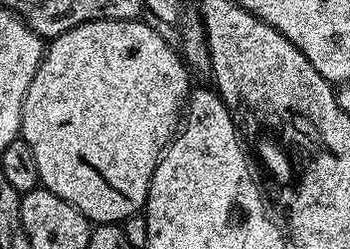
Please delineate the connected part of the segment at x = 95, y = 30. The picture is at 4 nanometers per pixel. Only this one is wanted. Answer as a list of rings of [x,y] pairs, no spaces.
[[[142,19],[85,22],[65,34],[54,37],[46,45],[43,60],[39,63],[37,74],[33,74],[33,82],[29,82],[29,90],[25,94],[21,139],[27,143],[29,150],[33,150],[33,158],[37,158],[40,185],[53,194],[57,194],[57,198],[81,210],[81,214],[85,214],[87,219],[95,224],[123,222],[126,216],[133,215],[138,208],[140,211],[146,205],[153,174],[168,144],[173,139],[173,133],[180,123],[181,113],[184,111],[189,93],[193,88],[190,76],[192,73],[184,63],[182,55],[177,51],[176,45],[165,42],[165,38],[161,38],[158,27],[150,28],[149,25],[143,23]]]

